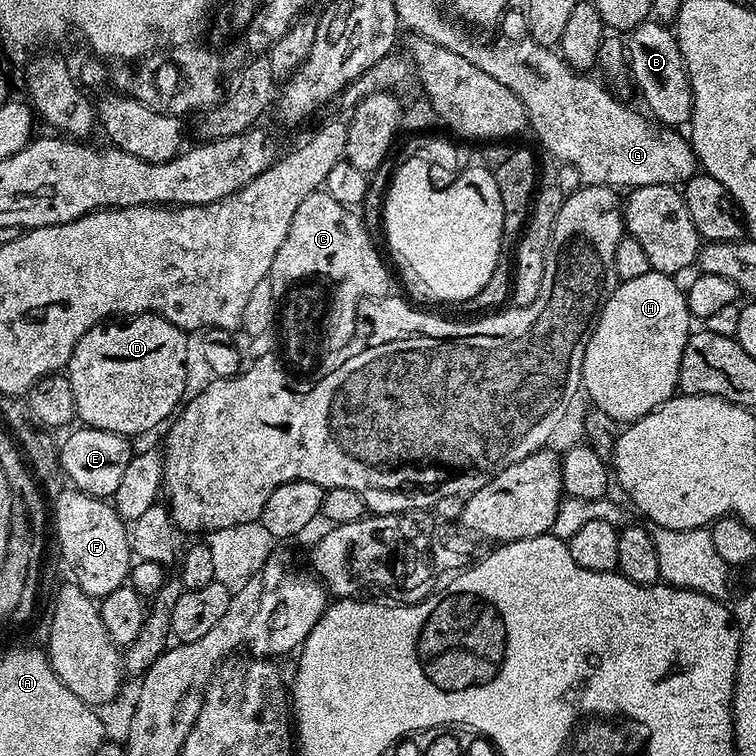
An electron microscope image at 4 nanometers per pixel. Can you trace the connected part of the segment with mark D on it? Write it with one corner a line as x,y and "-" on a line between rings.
151,314
121,320
112,318
86,330
66,369
68,381
74,390
74,406
79,423
89,428
110,430
119,436
137,438
143,432
158,427
164,419
167,421
181,407
185,399
184,391
188,388
187,339
189,337
184,329
174,326
166,318

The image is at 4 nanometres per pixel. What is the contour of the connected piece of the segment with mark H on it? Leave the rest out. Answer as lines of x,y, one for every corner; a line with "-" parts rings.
650,271
638,278
620,280
589,335
582,362
582,388
595,407
617,422
631,422
650,414
671,400
680,383
682,350
690,335
688,298
683,287
675,284
666,272

